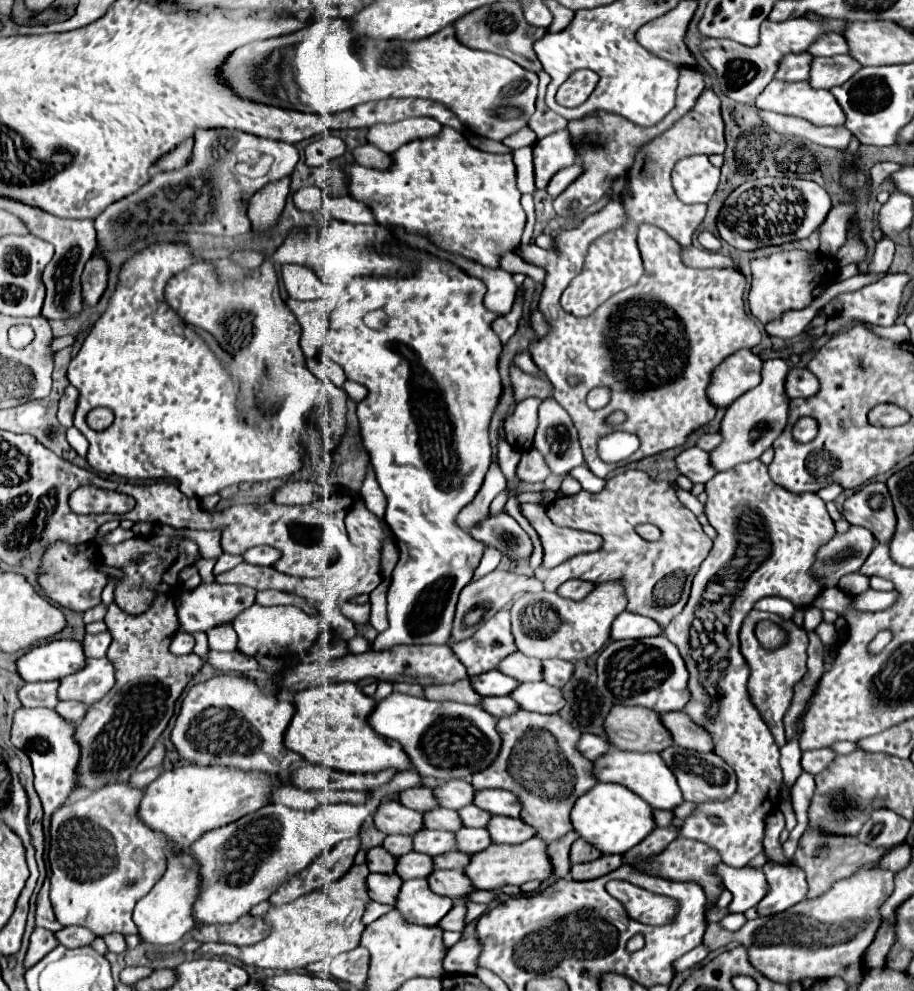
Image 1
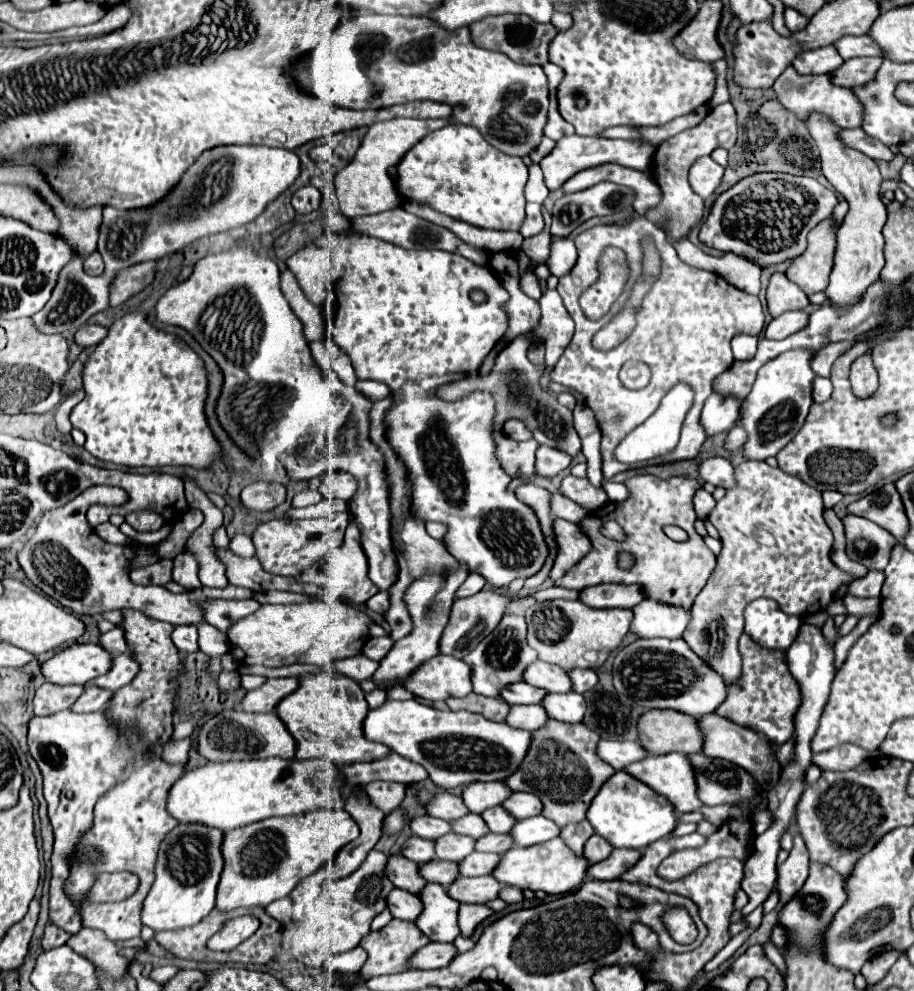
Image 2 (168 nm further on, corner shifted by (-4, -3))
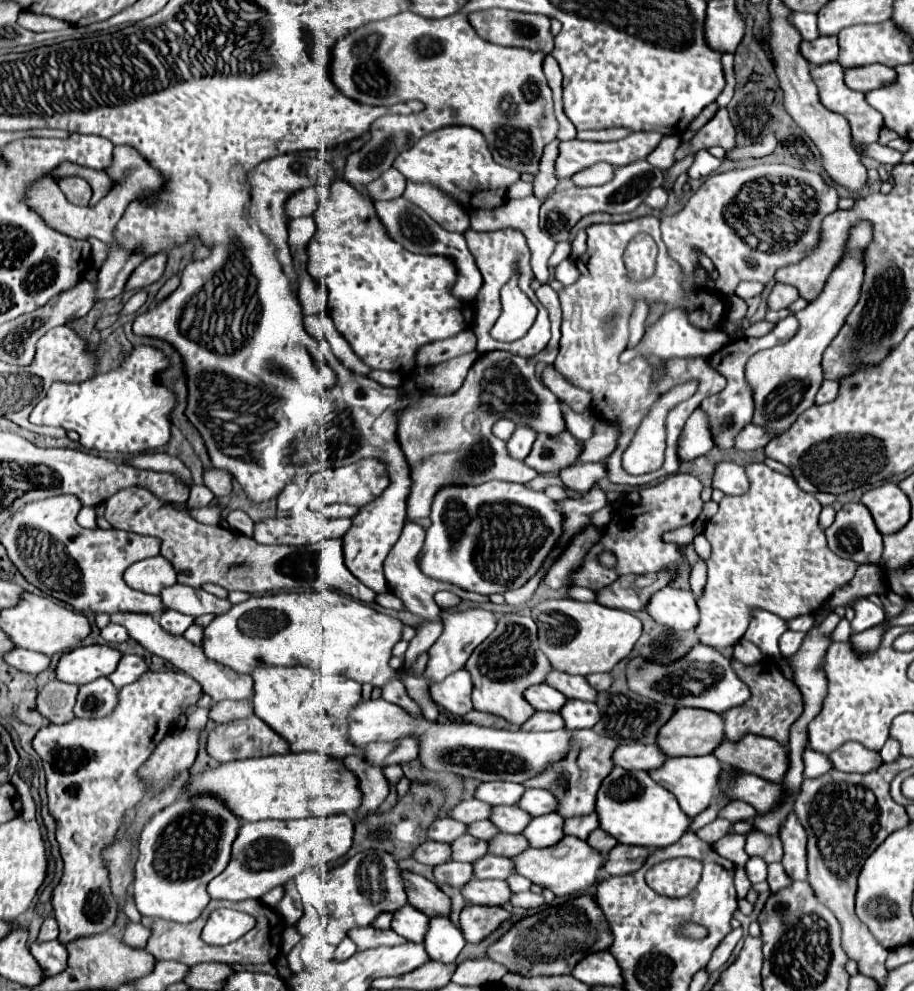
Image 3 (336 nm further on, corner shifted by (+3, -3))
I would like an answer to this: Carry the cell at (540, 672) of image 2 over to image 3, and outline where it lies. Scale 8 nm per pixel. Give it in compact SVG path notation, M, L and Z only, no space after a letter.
M553 671L549 675L547 683L557 687L569 699L581 699L581 701L595 701L597 699L597 691L587 683L585 677L579 677L579 675L569 675L569 673Z

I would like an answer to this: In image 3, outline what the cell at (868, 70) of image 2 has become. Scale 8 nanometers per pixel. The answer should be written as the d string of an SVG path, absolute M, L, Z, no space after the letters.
M867 65L861 69L847 69L845 71L845 85L853 91L861 91L861 93L869 93L873 89L885 87L889 83L893 83L893 79L897 77L897 71L893 67L885 67L885 65Z

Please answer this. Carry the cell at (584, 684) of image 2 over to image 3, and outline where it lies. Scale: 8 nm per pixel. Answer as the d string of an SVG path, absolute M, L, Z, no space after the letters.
M595 673L595 675L589 675L589 683L597 691L607 691L613 685L613 675L611 673Z

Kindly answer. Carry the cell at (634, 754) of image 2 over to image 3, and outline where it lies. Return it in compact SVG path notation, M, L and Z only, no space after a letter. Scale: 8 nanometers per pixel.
M633 743L633 745L621 745L617 753L613 755L615 765L623 769L643 769L643 771L653 771L659 769L667 755L657 747L657 745L643 745L643 743Z

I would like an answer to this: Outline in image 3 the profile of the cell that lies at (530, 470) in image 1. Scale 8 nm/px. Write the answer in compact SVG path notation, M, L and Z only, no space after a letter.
M567 429L557 437L539 433L531 453L525 457L525 465L535 469L537 473L559 473L561 469L577 463L579 453L581 445Z

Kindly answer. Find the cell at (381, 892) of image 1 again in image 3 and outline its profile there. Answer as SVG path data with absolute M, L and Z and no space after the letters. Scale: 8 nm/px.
M411 905L401 907L393 915L391 929L401 937L405 937L409 943L423 943L427 927L429 927L429 917L425 917L423 913L417 913L417 909L413 909Z

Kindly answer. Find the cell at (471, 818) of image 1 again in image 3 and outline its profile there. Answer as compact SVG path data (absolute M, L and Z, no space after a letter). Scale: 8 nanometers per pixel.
M511 805L511 807L495 807L493 809L493 817L491 817L491 821L503 833L521 833L529 825L531 819L533 817L527 811L523 811L521 807L517 807L517 805Z

